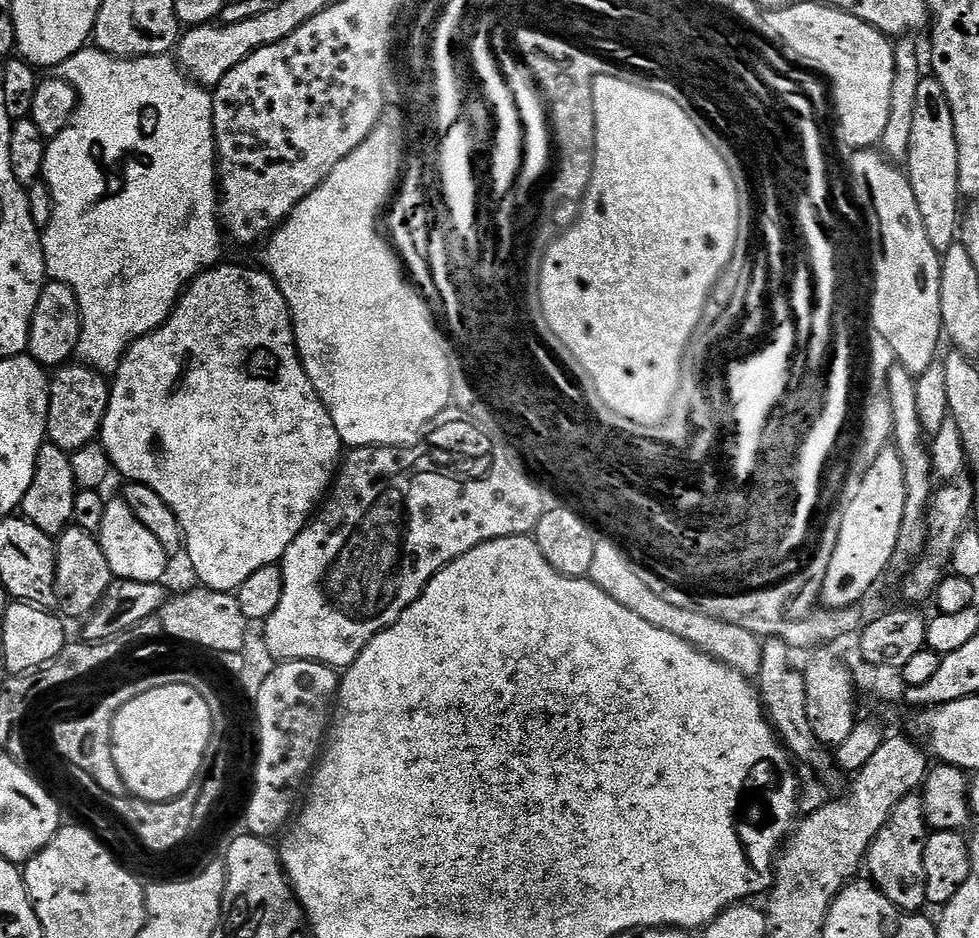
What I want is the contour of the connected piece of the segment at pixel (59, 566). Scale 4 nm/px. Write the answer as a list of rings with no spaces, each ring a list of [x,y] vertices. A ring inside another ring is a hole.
[[[75,526],[66,529],[55,541],[55,546],[56,602],[59,611],[69,621],[83,621],[98,606],[98,602],[102,602],[102,594],[106,594],[112,584],[114,577],[110,562],[106,562],[106,554],[102,554],[99,539],[93,533]]]

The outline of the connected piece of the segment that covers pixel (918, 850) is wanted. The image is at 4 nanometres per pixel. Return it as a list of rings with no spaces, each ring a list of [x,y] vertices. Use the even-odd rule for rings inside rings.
[[[913,794],[902,798],[898,806],[890,814],[886,826],[878,830],[878,834],[868,847],[866,872],[871,883],[894,906],[903,912],[919,913],[920,907],[928,904],[926,898],[926,866],[924,865],[924,847],[928,841],[930,829],[924,821],[924,804],[919,795]]]

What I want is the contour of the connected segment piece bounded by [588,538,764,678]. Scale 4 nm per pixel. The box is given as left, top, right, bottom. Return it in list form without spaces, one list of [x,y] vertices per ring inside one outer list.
[[[597,539],[594,546],[594,566],[590,566],[588,576],[593,584],[600,587],[606,594],[610,594],[614,602],[626,606],[626,610],[634,610],[634,614],[638,614],[638,618],[646,618],[650,626],[658,630],[666,630],[690,642],[700,651],[723,662],[727,668],[733,668],[738,674],[749,678],[759,677],[764,649],[761,637],[750,634],[750,630],[742,630],[742,626],[727,624],[710,618],[706,614],[698,614],[694,610],[682,610],[682,606],[665,602],[659,594],[654,594],[642,583],[637,565],[615,540]]]

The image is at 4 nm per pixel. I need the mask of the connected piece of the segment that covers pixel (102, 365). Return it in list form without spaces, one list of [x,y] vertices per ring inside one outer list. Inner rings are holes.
[[[85,46],[62,66],[62,78],[74,86],[80,95],[80,105],[74,110],[74,118],[62,130],[62,134],[48,140],[44,159],[43,183],[50,186],[54,198],[54,218],[42,229],[44,245],[44,267],[53,281],[65,283],[77,296],[80,307],[81,336],[77,342],[75,355],[79,363],[87,364],[95,372],[115,373],[124,359],[124,354],[135,340],[140,340],[156,328],[161,328],[168,315],[176,307],[185,288],[208,268],[221,263],[225,237],[218,215],[218,157],[216,155],[216,131],[214,130],[214,102],[212,92],[204,85],[189,78],[184,69],[171,55],[143,56],[137,60],[127,60],[121,56],[111,56],[95,46]]]

